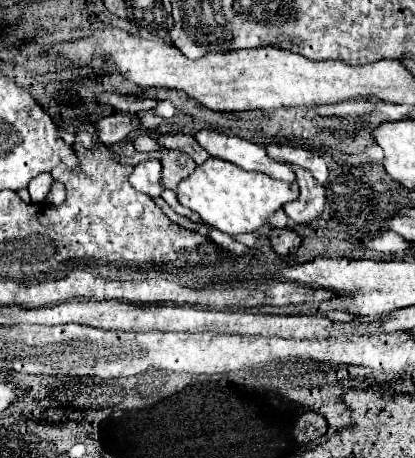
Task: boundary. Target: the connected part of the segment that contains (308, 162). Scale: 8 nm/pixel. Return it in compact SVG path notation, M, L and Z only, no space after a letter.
M268 144L266 152L268 152L270 158L276 158L276 160L282 160L282 162L288 162L288 164L294 164L294 166L300 166L300 168L308 170L314 176L314 180L320 182L320 184L324 184L328 180L326 162L318 154L314 154L310 150Z

